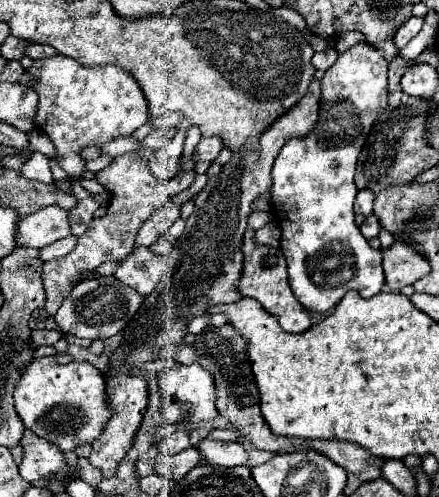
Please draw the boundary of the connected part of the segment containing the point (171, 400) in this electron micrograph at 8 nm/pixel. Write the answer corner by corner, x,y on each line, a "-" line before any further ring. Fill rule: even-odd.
190,364
190,366
174,366
170,370
164,370
158,374
158,386
162,392
162,414
168,424
174,424
176,430
192,430
200,422
212,422
218,418
216,408
216,390
214,380
202,366

